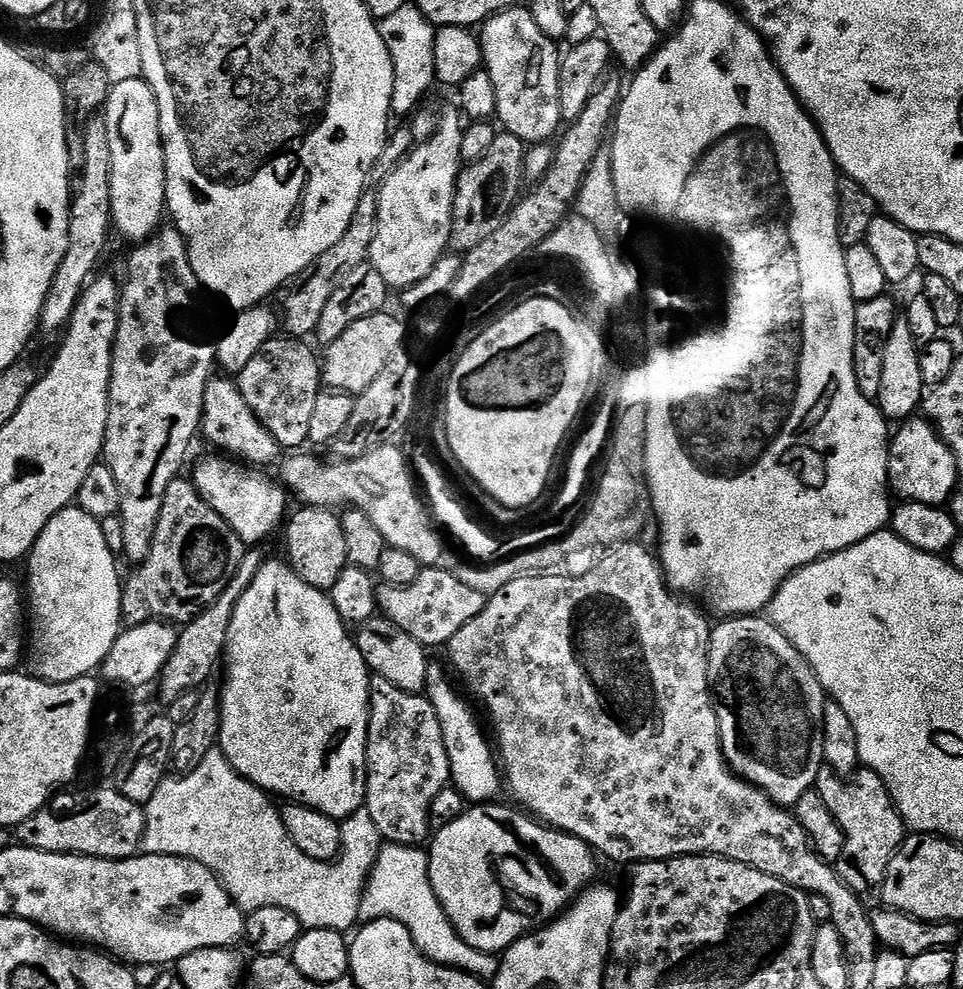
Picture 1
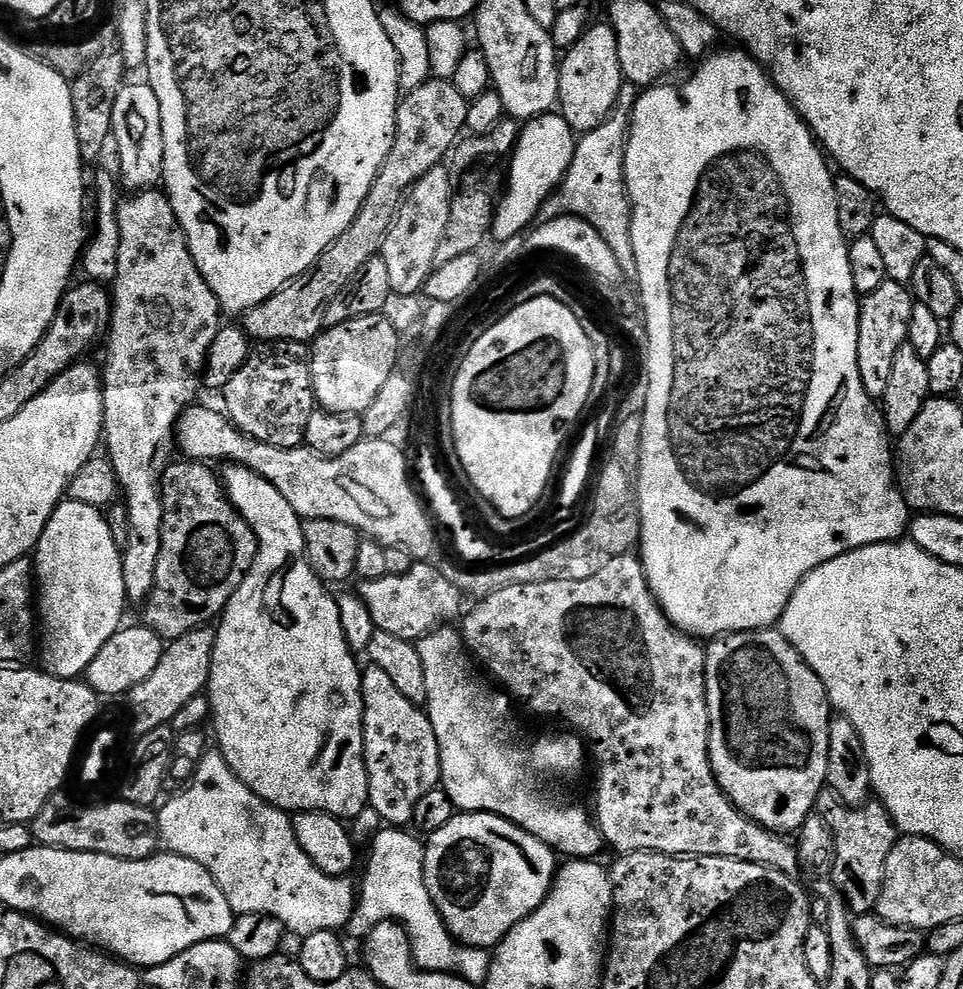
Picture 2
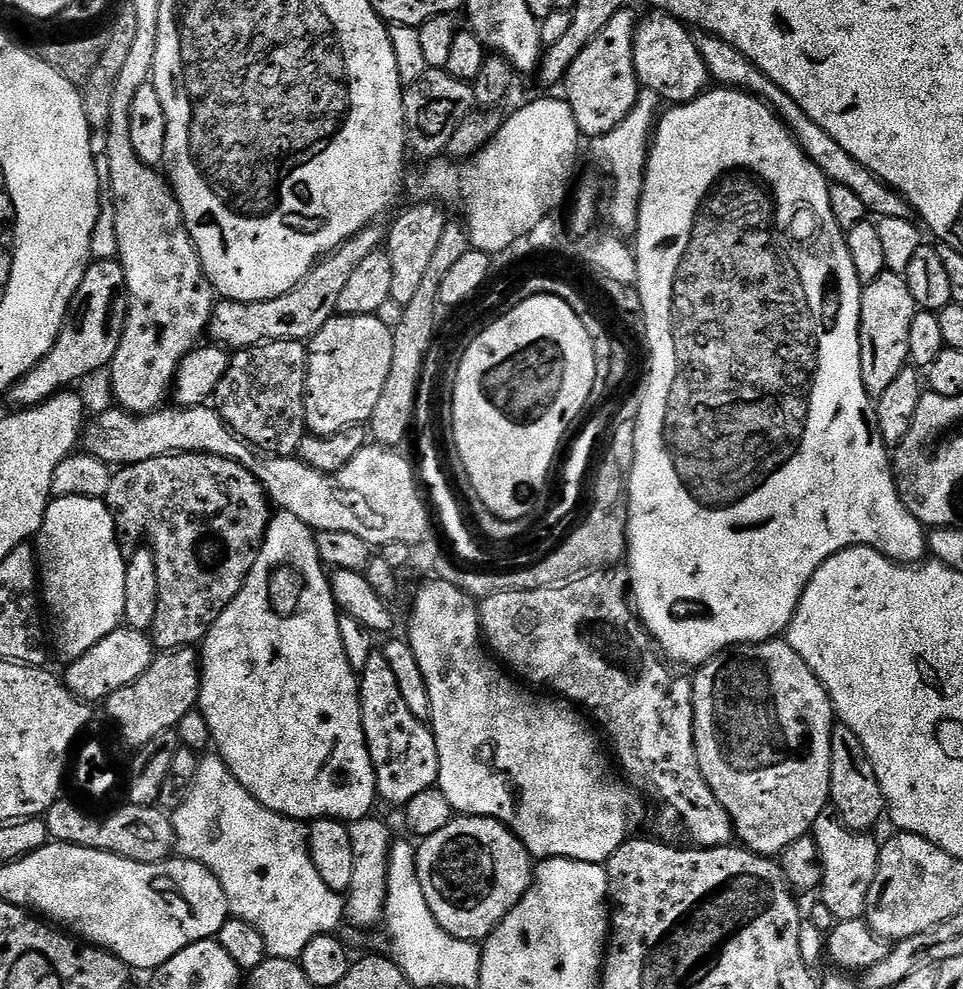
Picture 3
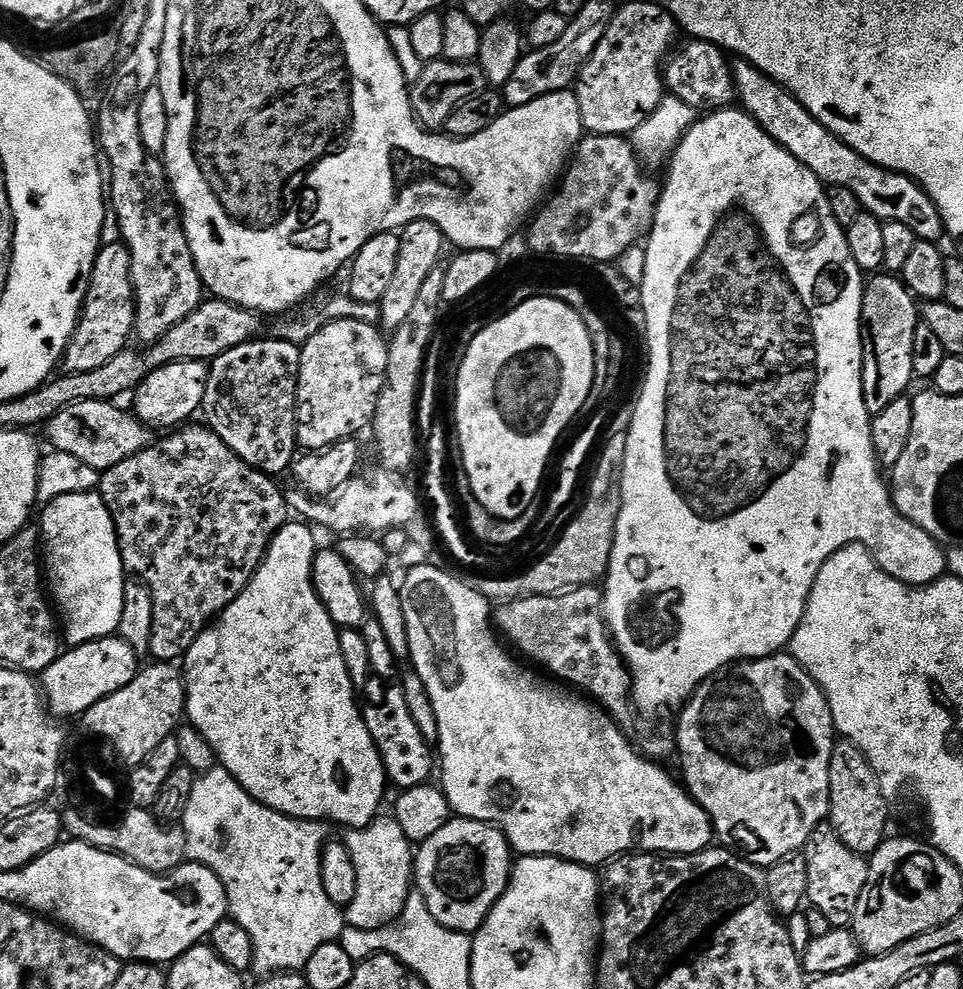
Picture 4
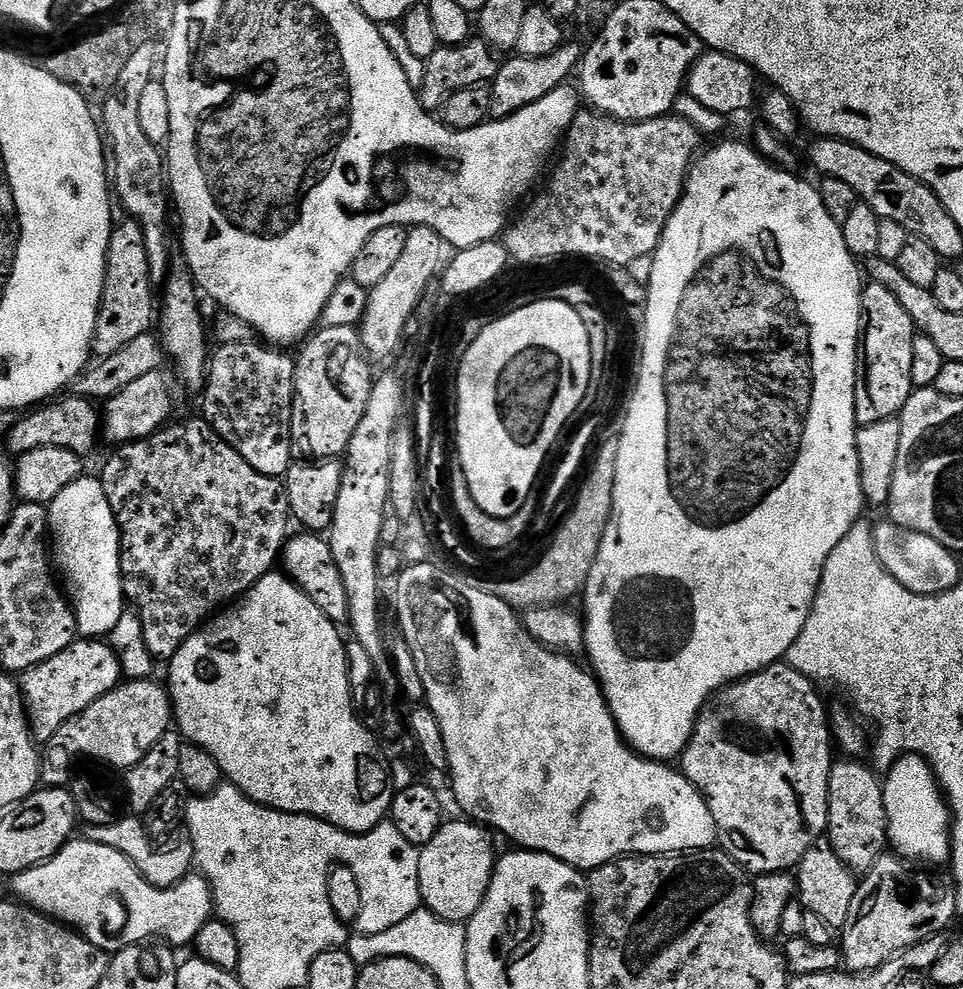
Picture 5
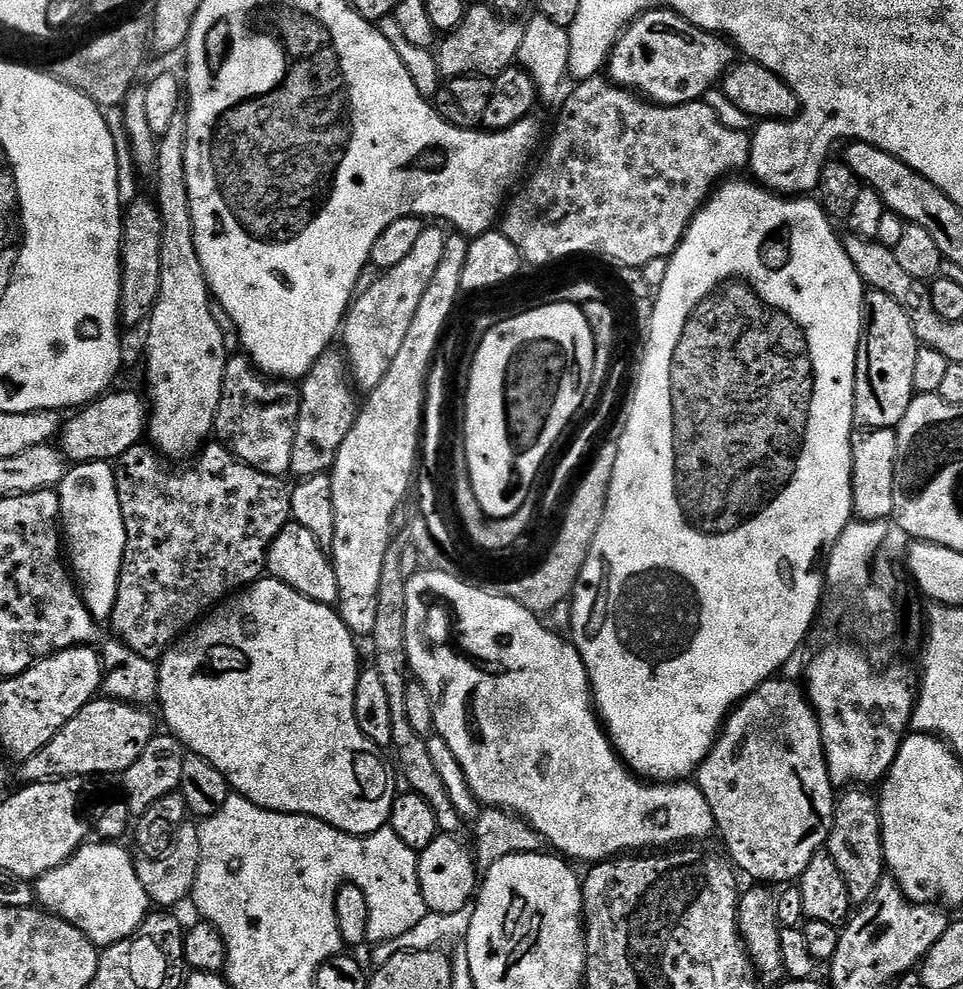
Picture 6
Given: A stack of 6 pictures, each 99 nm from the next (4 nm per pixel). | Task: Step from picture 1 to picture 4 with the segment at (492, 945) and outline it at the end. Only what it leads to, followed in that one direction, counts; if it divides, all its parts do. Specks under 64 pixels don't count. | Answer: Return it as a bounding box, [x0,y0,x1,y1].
[414,818,514,934]

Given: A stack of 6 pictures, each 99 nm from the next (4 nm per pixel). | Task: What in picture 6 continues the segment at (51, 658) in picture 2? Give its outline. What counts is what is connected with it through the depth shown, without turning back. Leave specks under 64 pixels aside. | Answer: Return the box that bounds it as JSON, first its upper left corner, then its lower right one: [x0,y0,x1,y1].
[58,460,126,621]

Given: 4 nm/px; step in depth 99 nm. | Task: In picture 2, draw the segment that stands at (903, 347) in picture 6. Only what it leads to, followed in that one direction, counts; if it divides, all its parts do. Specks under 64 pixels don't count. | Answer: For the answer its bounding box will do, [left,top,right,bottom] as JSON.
[858,280,914,401]

